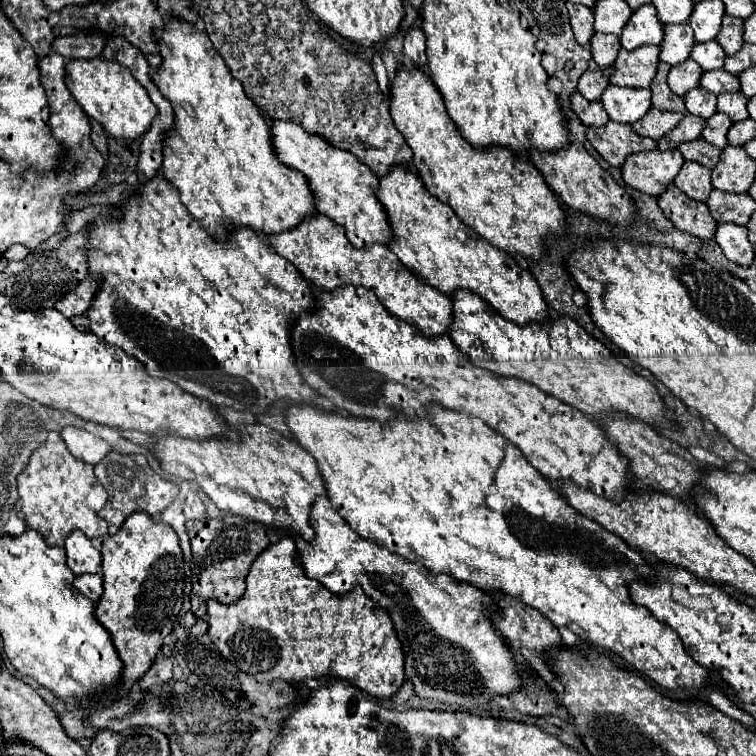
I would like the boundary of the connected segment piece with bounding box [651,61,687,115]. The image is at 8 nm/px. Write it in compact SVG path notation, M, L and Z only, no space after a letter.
M659 63L659 69L657 69L657 75L651 83L651 101L653 101L653 107L661 109L661 111L677 111L677 113L687 113L687 107L685 107L685 101L681 97L677 97L669 85L667 85L667 73L669 73L669 65L667 63Z

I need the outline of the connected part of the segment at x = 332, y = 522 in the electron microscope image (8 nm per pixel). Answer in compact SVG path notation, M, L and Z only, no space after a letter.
M317 497L311 509L311 527L315 529L315 539L311 543L295 537L305 575L323 583L333 593L345 593L359 585L363 587L365 595L369 595L373 601L377 601L379 607L389 613L397 637L403 645L405 677L413 683L413 689L419 697L461 707L459 711L475 713L475 709L487 705L491 697L507 697L521 689L521 673L517 669L513 653L509 651L505 637L493 627L493 615L497 615L497 607L489 607L487 593L469 583L457 583L449 575L433 577L427 569L409 563L401 555L389 553L387 549L365 541L349 527L349 523L345 523L345 519L341 519L337 511L333 511L327 497Z

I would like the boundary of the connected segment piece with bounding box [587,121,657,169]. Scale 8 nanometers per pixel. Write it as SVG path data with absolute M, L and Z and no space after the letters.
M609 121L603 127L589 127L587 141L601 153L601 157L613 165L623 167L625 159L635 153L657 149L657 141L649 137L639 137L631 131L631 125Z

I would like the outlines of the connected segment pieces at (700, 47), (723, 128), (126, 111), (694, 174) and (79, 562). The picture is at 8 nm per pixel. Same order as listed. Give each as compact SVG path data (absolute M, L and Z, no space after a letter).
M709 41L709 43L695 43L693 51L691 51L691 59L697 61L701 65L703 71L713 71L713 69L721 69L725 63L725 51L717 41Z
M715 113L709 121L707 127L703 129L703 137L717 149L725 149L727 143L727 131L733 125L733 121L725 113Z
M81 59L81 61L67 61L67 87L83 111L101 123L101 127L115 139L135 141L143 137L153 119L157 117L157 107L149 99L143 85L131 75L131 71L115 61L105 59Z
M685 161L681 167L679 175L673 181L685 195L693 197L695 201L707 201L709 193L713 191L711 185L711 169L695 163L695 161Z
M73 531L65 539L65 551L67 551L67 565L75 575L101 571L101 553L81 531Z

